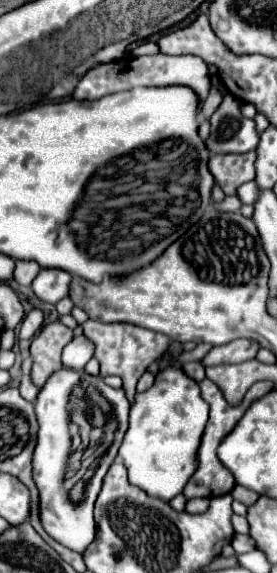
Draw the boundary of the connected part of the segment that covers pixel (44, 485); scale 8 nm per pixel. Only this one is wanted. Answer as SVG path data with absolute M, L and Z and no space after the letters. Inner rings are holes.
M62 367L58 373L54 373L54 377L50 377L50 381L46 381L42 391L38 393L34 407L36 407L36 419L38 419L38 439L36 439L38 445L34 447L34 453L32 453L32 479L38 487L38 509L40 509L42 527L52 539L62 543L64 547L84 553L96 535L94 501L96 501L96 495L100 493L104 475L110 469L128 429L130 401L126 399L126 393L122 387L114 389L114 387L108 387L100 377L92 377L84 371L72 371L72 369ZM82 381L98 387L100 393L106 393L106 399L114 405L117 429L112 445L101 457L93 477L87 482L86 493L84 493L82 501L78 505L72 505L70 497L66 493L66 487L62 485L62 473L66 473L66 457L70 455L70 435L68 435L68 425L66 425L66 397L68 397L68 391Z

